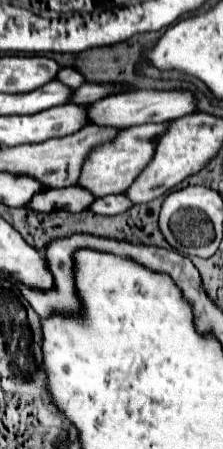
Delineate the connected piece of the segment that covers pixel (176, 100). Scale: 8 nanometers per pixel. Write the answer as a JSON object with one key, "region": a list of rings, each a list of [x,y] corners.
{"region":[[[132,91],[132,93],[116,93],[110,97],[102,97],[88,105],[88,125],[100,127],[116,127],[128,129],[144,123],[166,123],[174,117],[182,117],[194,113],[194,97],[188,91]]]}

